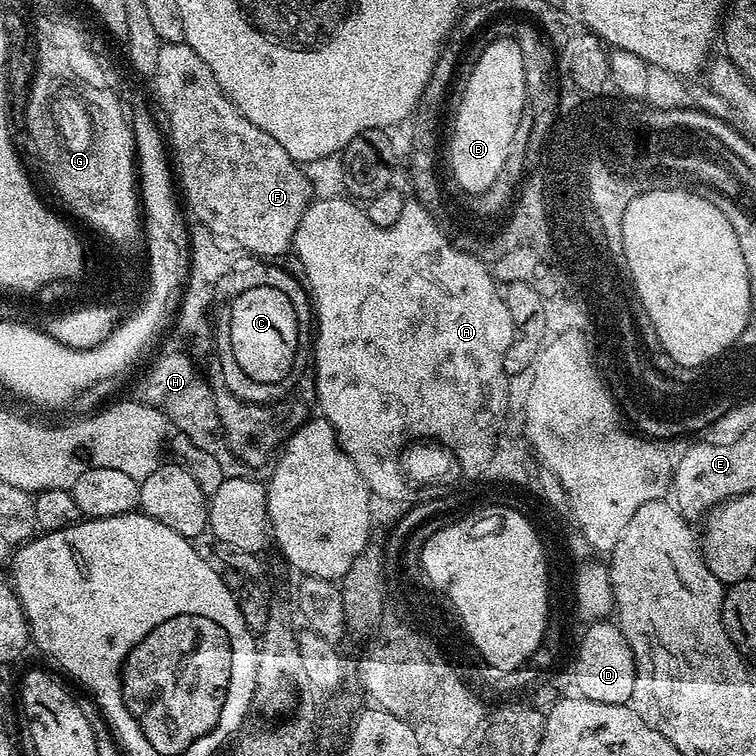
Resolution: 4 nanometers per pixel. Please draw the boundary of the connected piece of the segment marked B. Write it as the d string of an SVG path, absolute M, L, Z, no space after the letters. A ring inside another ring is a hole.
M502 37L490 42L476 60L471 61L472 73L464 84L464 97L456 108L456 117L452 120L452 141L448 144L448 164L452 167L452 176L456 184L467 194L477 194L492 186L502 166L510 154L518 122L526 113L528 90L526 68L522 62L519 44L510 37Z

